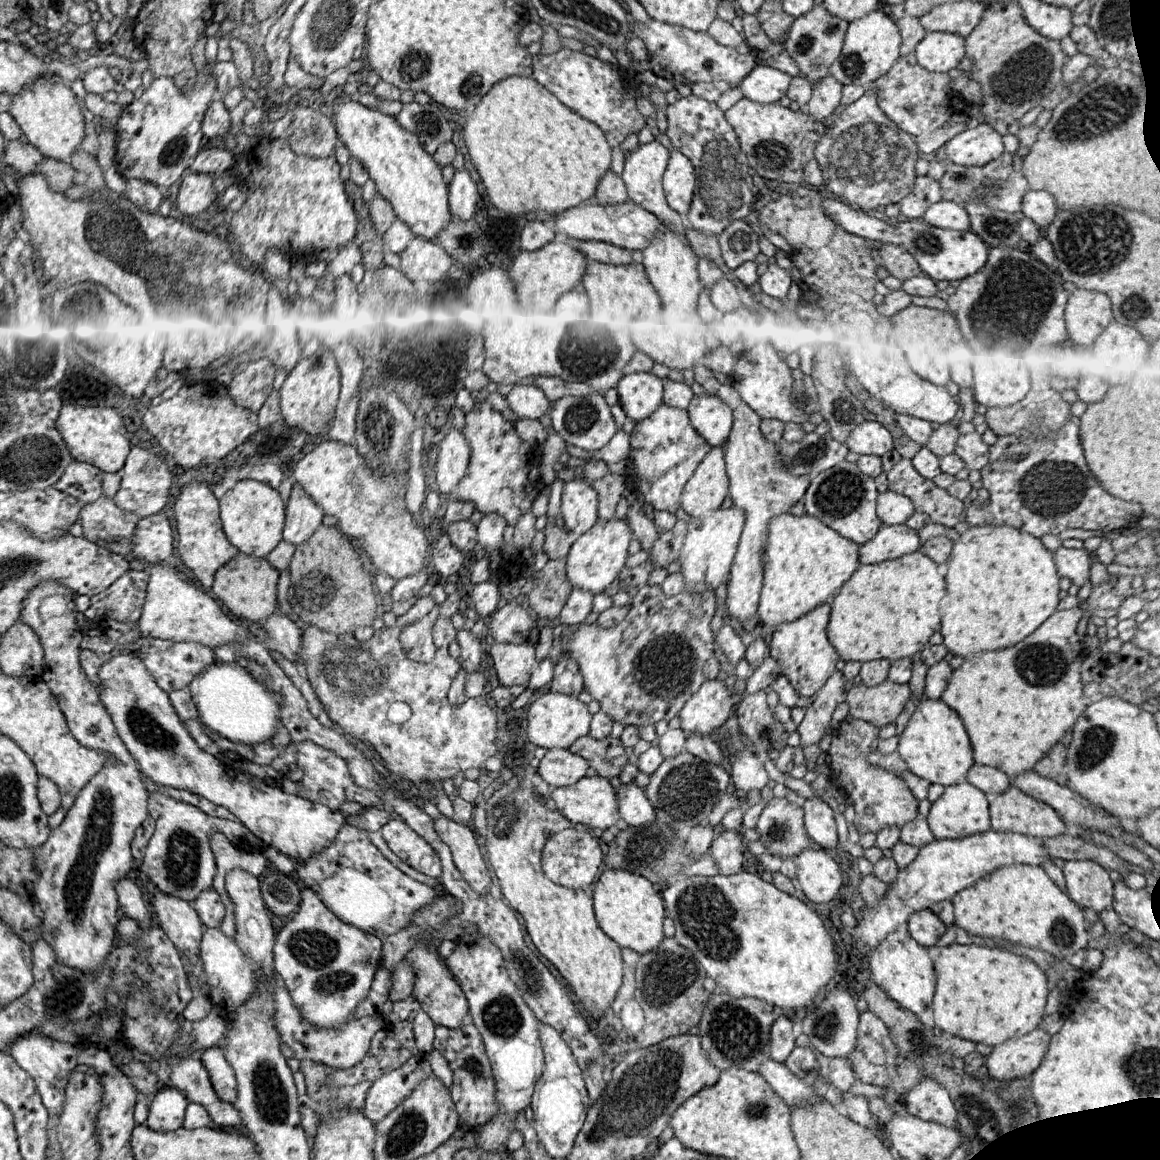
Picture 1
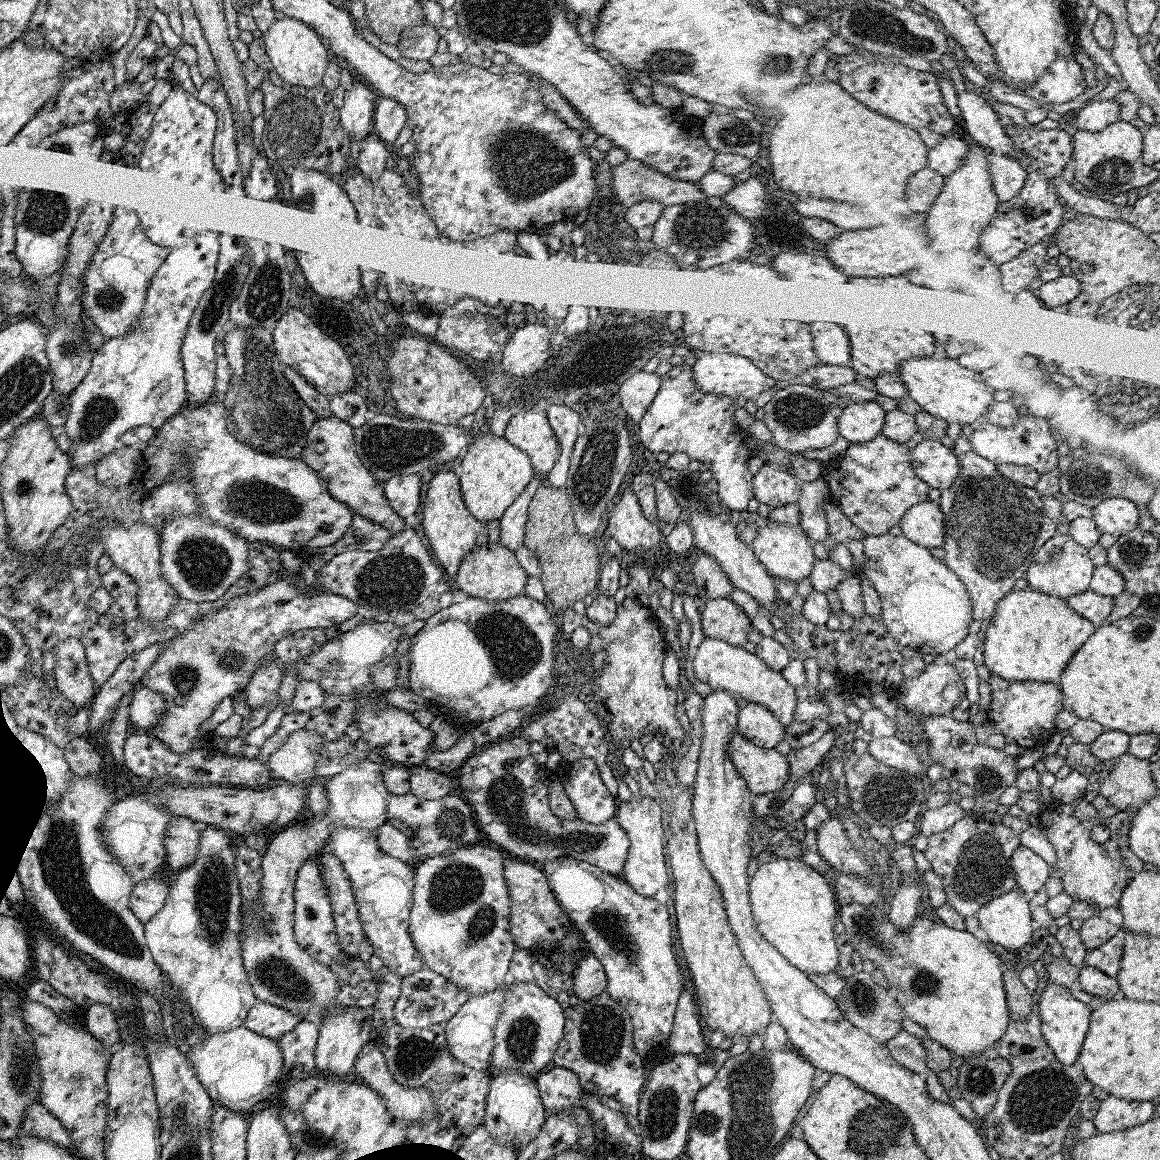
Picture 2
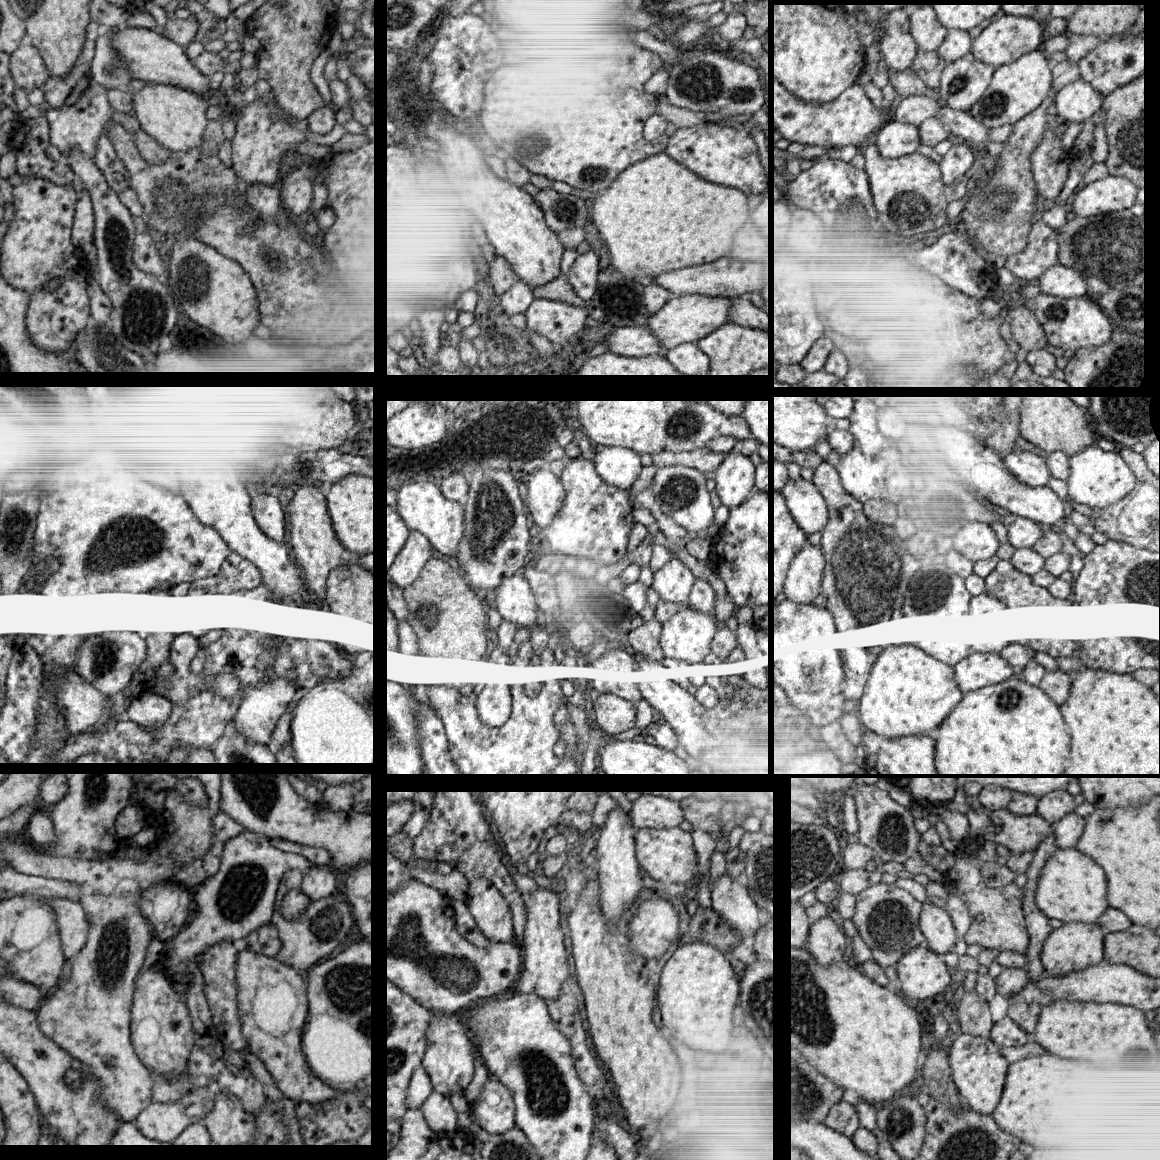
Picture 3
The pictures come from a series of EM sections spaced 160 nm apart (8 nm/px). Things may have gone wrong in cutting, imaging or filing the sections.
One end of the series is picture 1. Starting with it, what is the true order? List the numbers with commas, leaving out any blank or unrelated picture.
1, 3, 2

